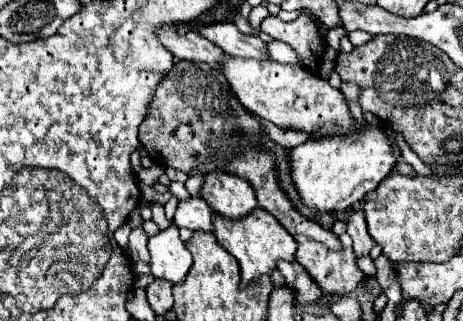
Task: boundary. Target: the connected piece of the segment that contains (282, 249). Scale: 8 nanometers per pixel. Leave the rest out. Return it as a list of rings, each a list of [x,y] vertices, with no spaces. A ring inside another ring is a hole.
[[[257,207],[253,213],[241,221],[221,221],[213,217],[215,237],[223,249],[227,249],[241,265],[241,287],[261,275],[271,275],[277,269],[277,261],[295,261],[297,241],[289,235],[289,231],[265,209]]]

